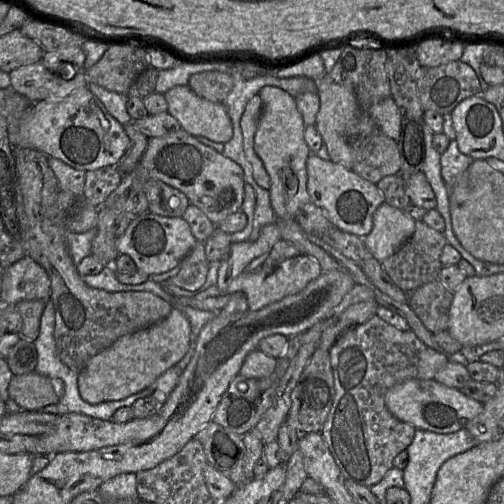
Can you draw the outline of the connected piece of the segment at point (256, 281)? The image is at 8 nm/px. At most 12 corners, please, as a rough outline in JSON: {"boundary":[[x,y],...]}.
{"boundary":[[306,255],[242,272],[225,294],[249,311],[301,291],[323,273]]}

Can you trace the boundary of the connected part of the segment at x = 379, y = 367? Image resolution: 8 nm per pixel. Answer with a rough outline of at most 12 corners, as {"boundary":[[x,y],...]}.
{"boundary":[[376,315],[328,353],[320,433],[370,488],[416,430],[386,392],[448,356]]}

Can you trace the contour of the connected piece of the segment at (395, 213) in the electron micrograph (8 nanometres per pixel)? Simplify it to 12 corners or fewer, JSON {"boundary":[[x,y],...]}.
{"boundary":[[386,203],[362,237],[379,262],[414,233],[416,221]]}

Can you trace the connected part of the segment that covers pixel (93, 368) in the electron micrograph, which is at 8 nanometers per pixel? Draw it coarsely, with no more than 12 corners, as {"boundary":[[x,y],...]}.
{"boundary":[[167,317],[120,337],[78,372],[90,404],[148,388],[188,352],[191,325]]}

